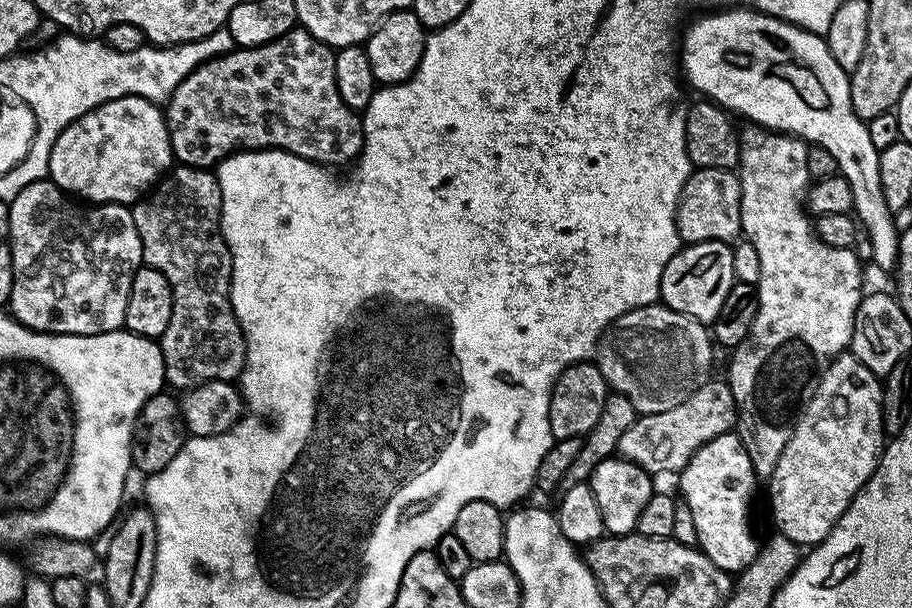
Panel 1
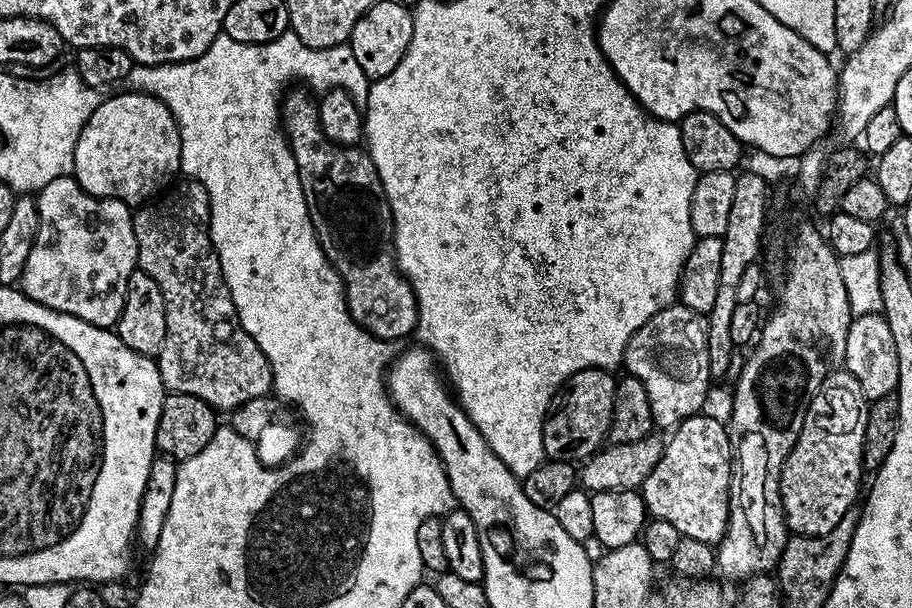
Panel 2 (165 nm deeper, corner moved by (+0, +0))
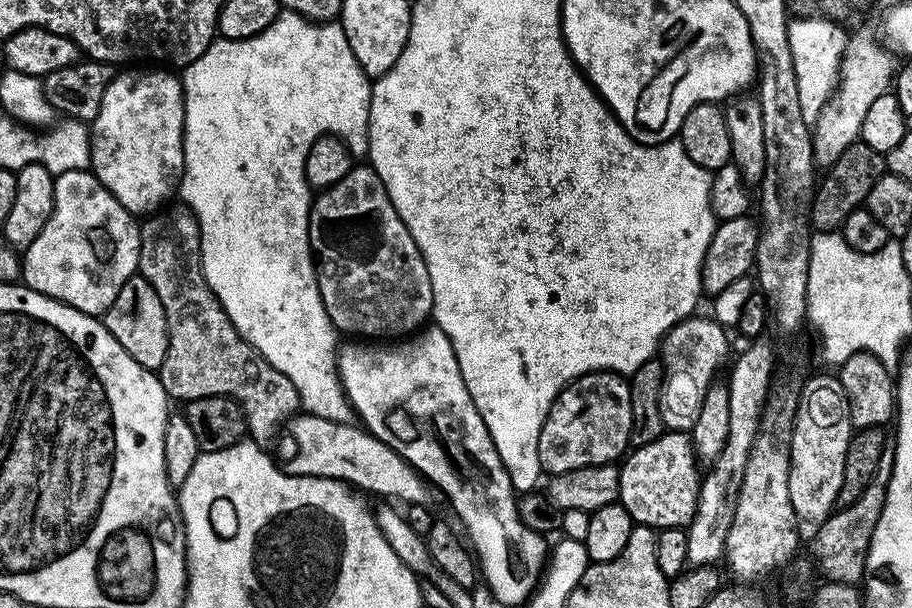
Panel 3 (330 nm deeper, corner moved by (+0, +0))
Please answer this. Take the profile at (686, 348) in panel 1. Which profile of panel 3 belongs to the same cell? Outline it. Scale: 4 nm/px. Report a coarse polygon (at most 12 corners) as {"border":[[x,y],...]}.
{"border":[[707,315],[664,335],[660,409],[688,432],[729,359],[725,325]]}

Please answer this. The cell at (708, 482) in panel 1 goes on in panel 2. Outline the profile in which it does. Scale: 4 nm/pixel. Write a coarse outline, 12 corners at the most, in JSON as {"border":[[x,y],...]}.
{"border":[[688,416],[644,479],[649,517],[719,545],[734,449]]}

